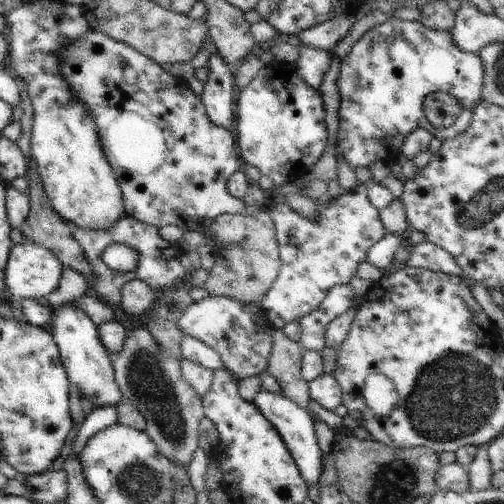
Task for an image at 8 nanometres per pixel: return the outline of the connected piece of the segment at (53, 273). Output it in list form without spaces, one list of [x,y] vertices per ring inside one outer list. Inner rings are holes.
[[[24,240],[21,244],[15,245],[8,256],[6,272],[4,272],[7,292],[15,302],[28,298],[45,298],[58,288],[64,272],[62,268],[60,260],[48,248]]]

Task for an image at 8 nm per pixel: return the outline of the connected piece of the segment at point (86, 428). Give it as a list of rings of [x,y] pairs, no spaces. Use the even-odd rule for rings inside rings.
[[[118,405],[117,406],[102,406],[99,408],[89,409],[86,418],[81,425],[78,436],[76,436],[73,444],[73,451],[78,458],[84,450],[88,440],[104,430],[112,424],[118,423]]]

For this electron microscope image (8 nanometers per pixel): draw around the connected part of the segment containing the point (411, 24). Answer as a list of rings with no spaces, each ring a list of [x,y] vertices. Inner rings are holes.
[[[391,17],[384,24],[370,28],[362,39],[352,46],[350,54],[342,58],[337,83],[340,105],[336,152],[354,171],[368,169],[374,162],[384,162],[392,167],[397,164],[407,137],[418,128],[424,128],[442,143],[456,138],[470,126],[474,104],[481,100],[485,74],[484,62],[478,53],[460,50],[454,44],[451,32],[427,28],[418,20],[398,20]],[[433,92],[451,94],[464,105],[456,122],[448,128],[434,128],[424,115],[424,99]]]

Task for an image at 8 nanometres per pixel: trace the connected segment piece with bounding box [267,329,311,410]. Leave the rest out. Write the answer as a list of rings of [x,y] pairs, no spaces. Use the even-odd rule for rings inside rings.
[[[282,329],[272,334],[272,349],[268,360],[267,372],[280,384],[283,396],[294,400],[300,408],[309,409],[309,383],[302,378],[301,361],[304,346],[296,343]]]

